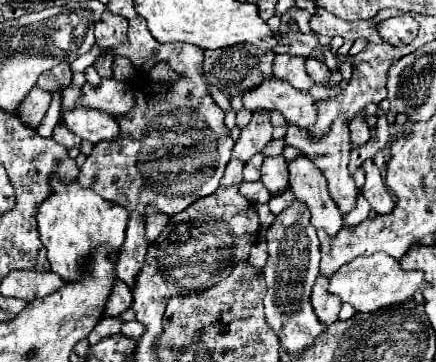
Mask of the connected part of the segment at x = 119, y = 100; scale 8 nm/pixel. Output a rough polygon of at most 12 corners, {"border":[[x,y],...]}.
{"border":[[116,79],[68,85],[64,109],[84,105],[112,115],[132,111],[134,95]]}

